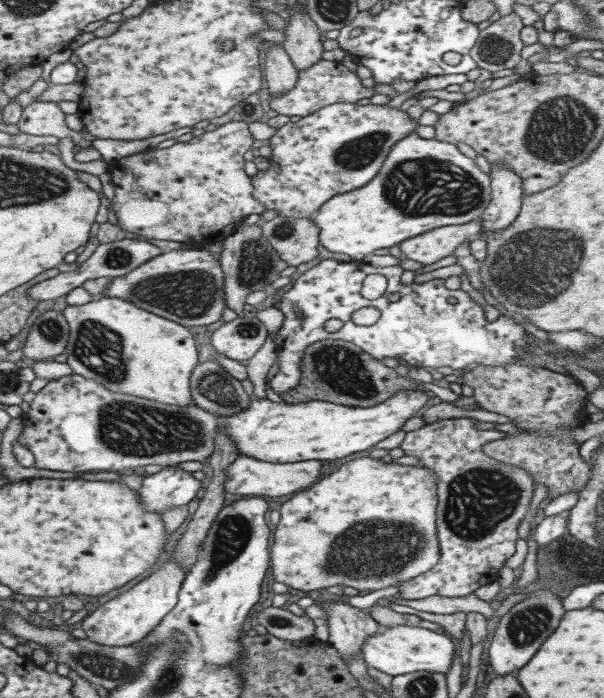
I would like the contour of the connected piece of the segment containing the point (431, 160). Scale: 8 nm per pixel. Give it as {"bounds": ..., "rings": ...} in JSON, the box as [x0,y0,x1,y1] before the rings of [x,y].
{"bounds":[312,131,491,261],"rings":[[[416,131],[398,140],[384,159],[378,175],[362,188],[338,194],[325,202],[312,216],[319,228],[319,244],[326,250],[348,254],[361,261],[374,250],[390,248],[433,228],[466,224],[478,218],[491,201],[491,178],[466,157],[455,144],[421,138]]]}

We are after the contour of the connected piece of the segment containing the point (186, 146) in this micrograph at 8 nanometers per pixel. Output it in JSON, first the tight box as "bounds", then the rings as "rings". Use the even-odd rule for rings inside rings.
{"bounds":[109,121,266,243],"rings":[[[236,121],[188,142],[116,159],[109,170],[115,190],[113,210],[119,226],[150,240],[180,243],[230,236],[244,218],[266,210],[253,195],[252,178],[244,169],[244,153],[254,141],[248,123]]]}

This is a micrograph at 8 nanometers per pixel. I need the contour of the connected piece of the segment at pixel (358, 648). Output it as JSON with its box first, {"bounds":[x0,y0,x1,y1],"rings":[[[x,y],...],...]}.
{"bounds":[322,601,383,663],"rings":[[[334,601],[334,603],[324,603],[322,608],[328,612],[329,640],[344,663],[352,655],[361,657],[362,647],[365,640],[383,630],[383,625],[376,622],[370,614],[360,611],[359,608],[344,601]]]}

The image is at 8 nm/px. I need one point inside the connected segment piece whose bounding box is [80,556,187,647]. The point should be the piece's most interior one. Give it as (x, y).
(124, 620)

